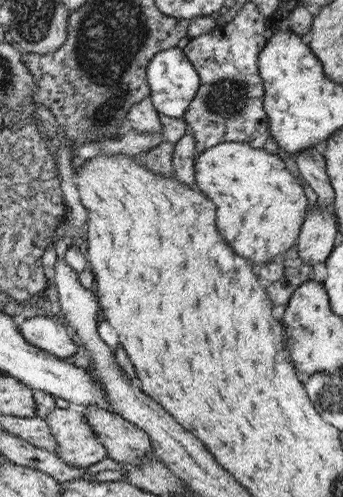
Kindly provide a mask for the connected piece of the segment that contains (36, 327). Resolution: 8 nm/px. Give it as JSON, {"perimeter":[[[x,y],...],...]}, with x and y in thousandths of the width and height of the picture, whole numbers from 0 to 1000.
{"perimeter":[[[134,636],[73,642],[55,654],[55,670],[85,694],[114,698],[172,722],[192,722],[230,704],[230,694],[207,682],[187,652],[155,648]]]}

